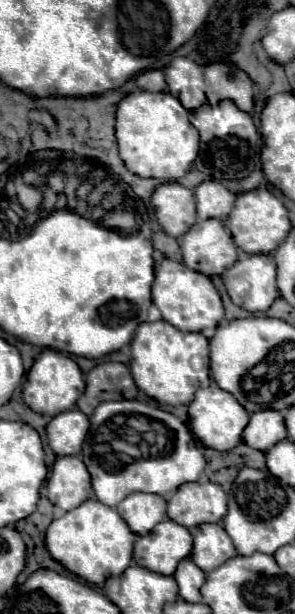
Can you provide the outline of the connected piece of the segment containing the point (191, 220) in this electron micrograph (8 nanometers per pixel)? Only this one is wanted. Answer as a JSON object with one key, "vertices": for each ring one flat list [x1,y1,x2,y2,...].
{"vertices":[[162,183,152,195,152,205,160,227,170,237,184,235,196,223,194,191,180,183]]}

